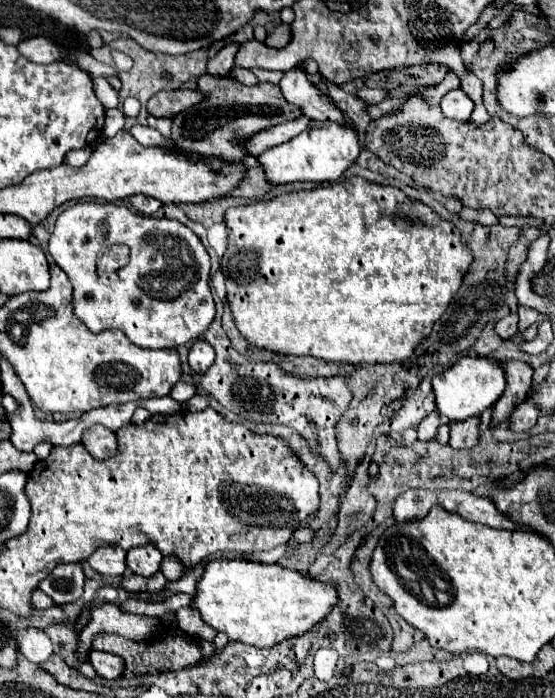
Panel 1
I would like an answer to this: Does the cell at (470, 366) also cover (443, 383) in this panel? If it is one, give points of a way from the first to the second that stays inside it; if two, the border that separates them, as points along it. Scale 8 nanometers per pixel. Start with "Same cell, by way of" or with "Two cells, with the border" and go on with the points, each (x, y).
Same cell, by way of (457, 383)

